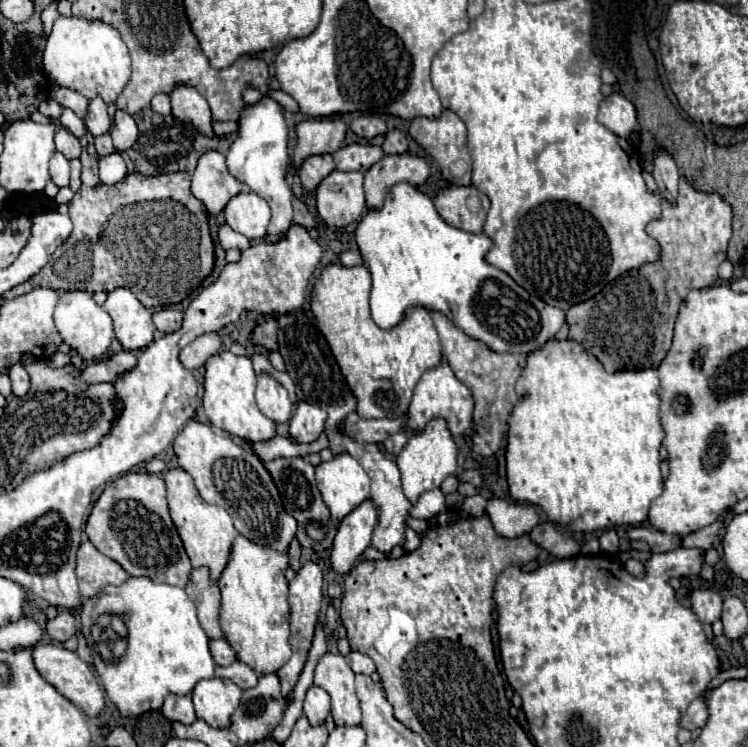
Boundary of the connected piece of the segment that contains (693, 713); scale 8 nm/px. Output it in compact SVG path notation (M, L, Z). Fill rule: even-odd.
M699 697L689 705L685 715L681 717L681 727L695 731L695 729L701 729L705 725L705 721L707 721L707 707L705 707L703 699Z

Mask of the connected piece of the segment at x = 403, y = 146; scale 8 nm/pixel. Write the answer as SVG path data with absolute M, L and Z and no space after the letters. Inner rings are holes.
M393 129L387 133L385 141L383 141L383 151L389 153L389 155L395 155L395 153L405 153L409 147L407 143L407 137L399 131L399 129Z

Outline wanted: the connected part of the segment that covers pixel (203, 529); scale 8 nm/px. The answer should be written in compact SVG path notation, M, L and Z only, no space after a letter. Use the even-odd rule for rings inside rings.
M181 467L167 469L165 475L163 475L163 481L165 481L165 487L167 487L169 513L171 513L171 519L175 523L175 529L177 529L177 533L179 533L183 545L185 545L185 551L191 559L191 565L193 567L203 567L203 565L209 567L211 569L211 579L217 581L221 571L227 565L227 559L229 559L229 553L231 553L231 543L237 537L237 529L233 527L233 521L231 521L229 513L219 505L205 503L201 499L199 491L195 489L191 475Z

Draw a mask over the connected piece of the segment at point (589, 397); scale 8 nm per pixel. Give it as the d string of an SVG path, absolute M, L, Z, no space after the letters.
M549 339L543 345L537 345L527 357L525 357L525 369L521 373L521 377L517 379L517 395L519 395L519 403L513 407L511 415L509 415L509 431L507 431L507 447L505 447L505 459L507 459L507 481L509 481L509 493L515 501L521 503L529 503L529 505L537 505L541 507L549 519L553 523L559 525L575 525L577 523L577 531L597 531L597 529L609 529L609 527L619 527L619 525L639 525L641 521L645 521L649 505L655 497L661 495L663 491L663 483L661 483L661 457L659 457L659 449L665 437L665 431L661 427L661 419L659 419L659 405L661 405L661 397L659 397L659 377L657 377L657 369L623 369L623 371L615 371L615 373L607 373L601 365L601 361L587 353L585 347L573 339Z

